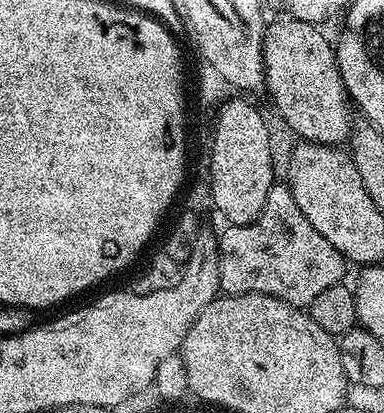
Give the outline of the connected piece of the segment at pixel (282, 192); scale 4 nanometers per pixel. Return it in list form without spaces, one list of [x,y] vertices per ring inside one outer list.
[[[274,184],[271,192],[267,192],[267,200],[263,203],[263,212],[251,224],[234,226],[232,224],[220,231],[217,243],[219,256],[219,280],[225,294],[266,294],[275,296],[292,306],[307,308],[322,294],[326,288],[338,285],[345,274],[347,259],[329,243],[303,216],[302,209],[291,196],[291,188],[287,184]]]

